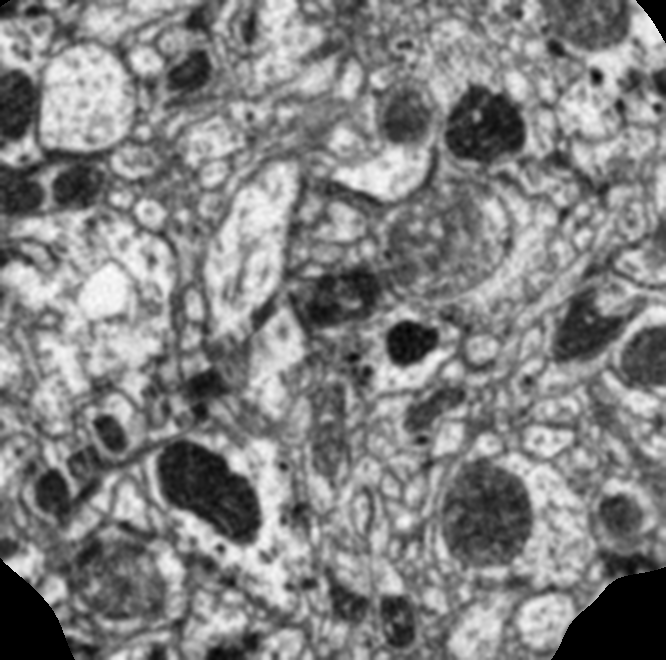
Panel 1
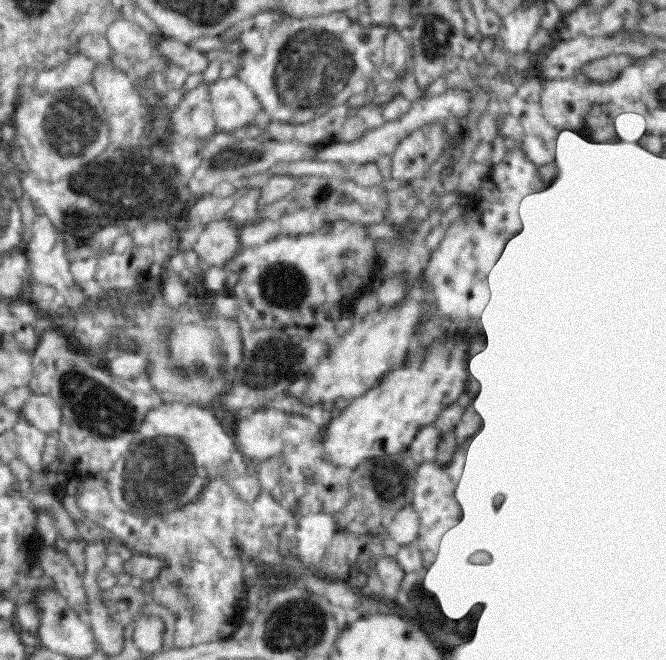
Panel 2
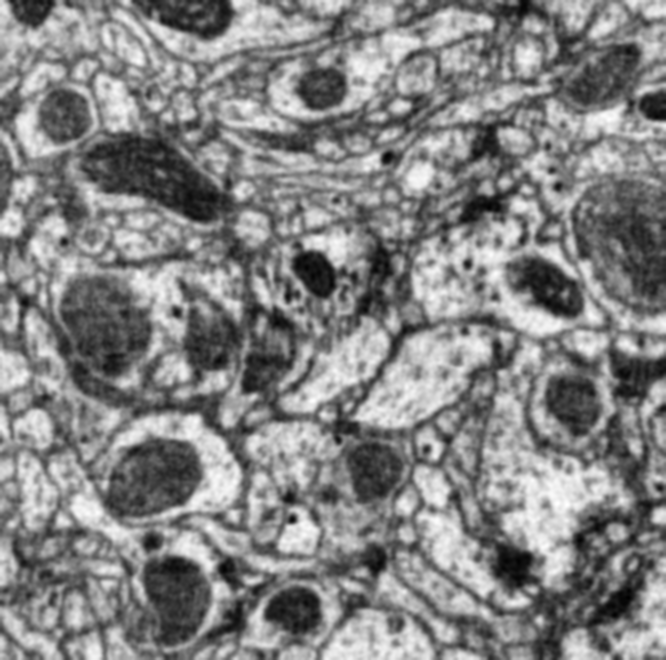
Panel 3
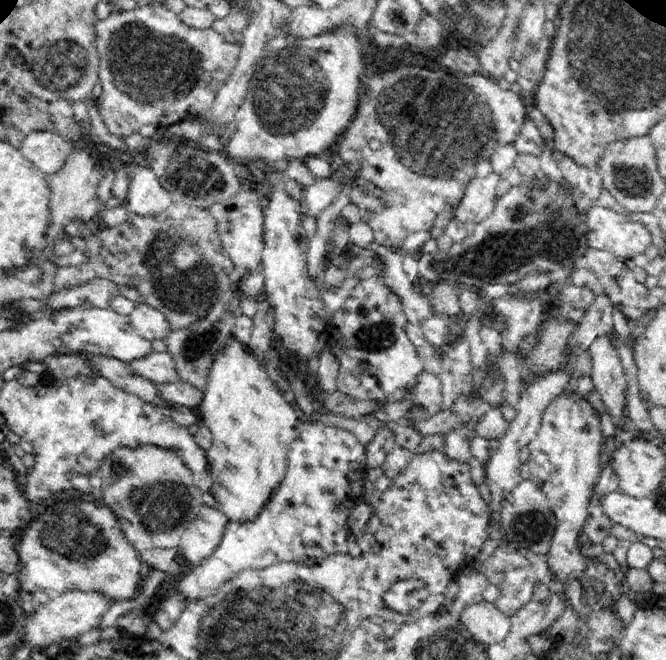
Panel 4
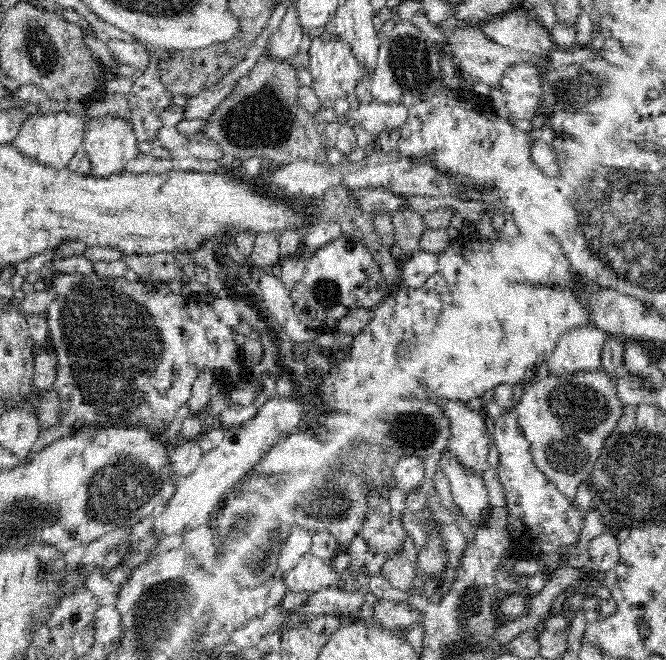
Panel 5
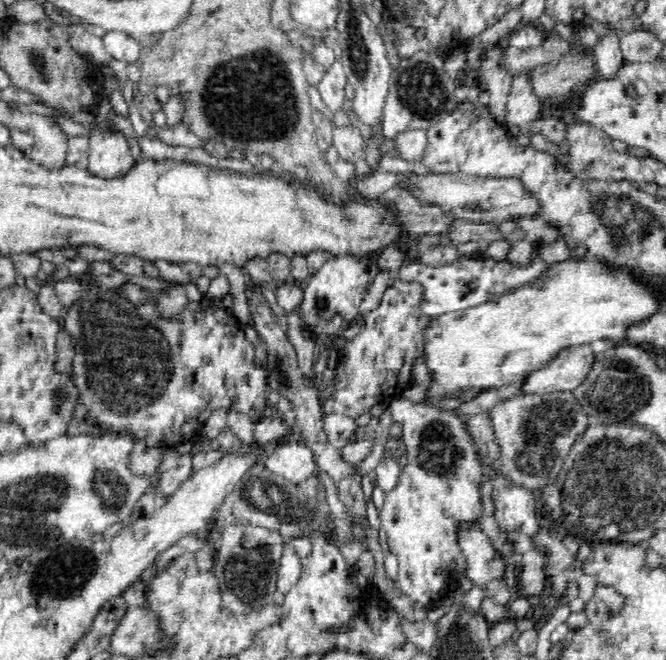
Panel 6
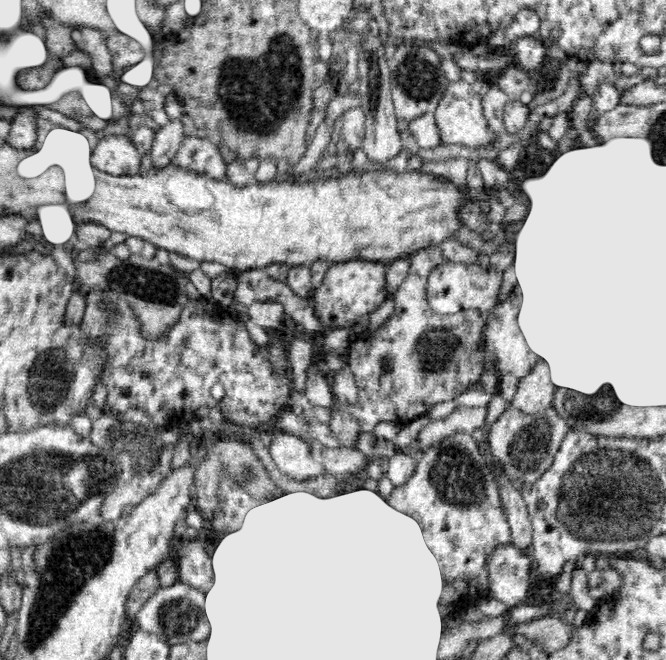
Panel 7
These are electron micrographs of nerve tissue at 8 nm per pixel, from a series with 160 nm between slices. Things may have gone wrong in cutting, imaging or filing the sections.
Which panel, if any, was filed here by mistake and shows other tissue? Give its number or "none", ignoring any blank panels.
none

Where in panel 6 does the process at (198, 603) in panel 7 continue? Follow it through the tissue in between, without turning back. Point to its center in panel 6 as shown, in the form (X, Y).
(137, 633)

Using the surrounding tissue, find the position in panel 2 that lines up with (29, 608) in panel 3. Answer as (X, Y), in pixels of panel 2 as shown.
(32, 609)

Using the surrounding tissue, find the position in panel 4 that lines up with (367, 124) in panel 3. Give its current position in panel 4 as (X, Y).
(507, 448)

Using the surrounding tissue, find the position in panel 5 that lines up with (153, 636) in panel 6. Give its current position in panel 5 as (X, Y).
(142, 638)

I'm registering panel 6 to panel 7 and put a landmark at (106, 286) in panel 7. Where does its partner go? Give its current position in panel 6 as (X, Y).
(103, 311)

